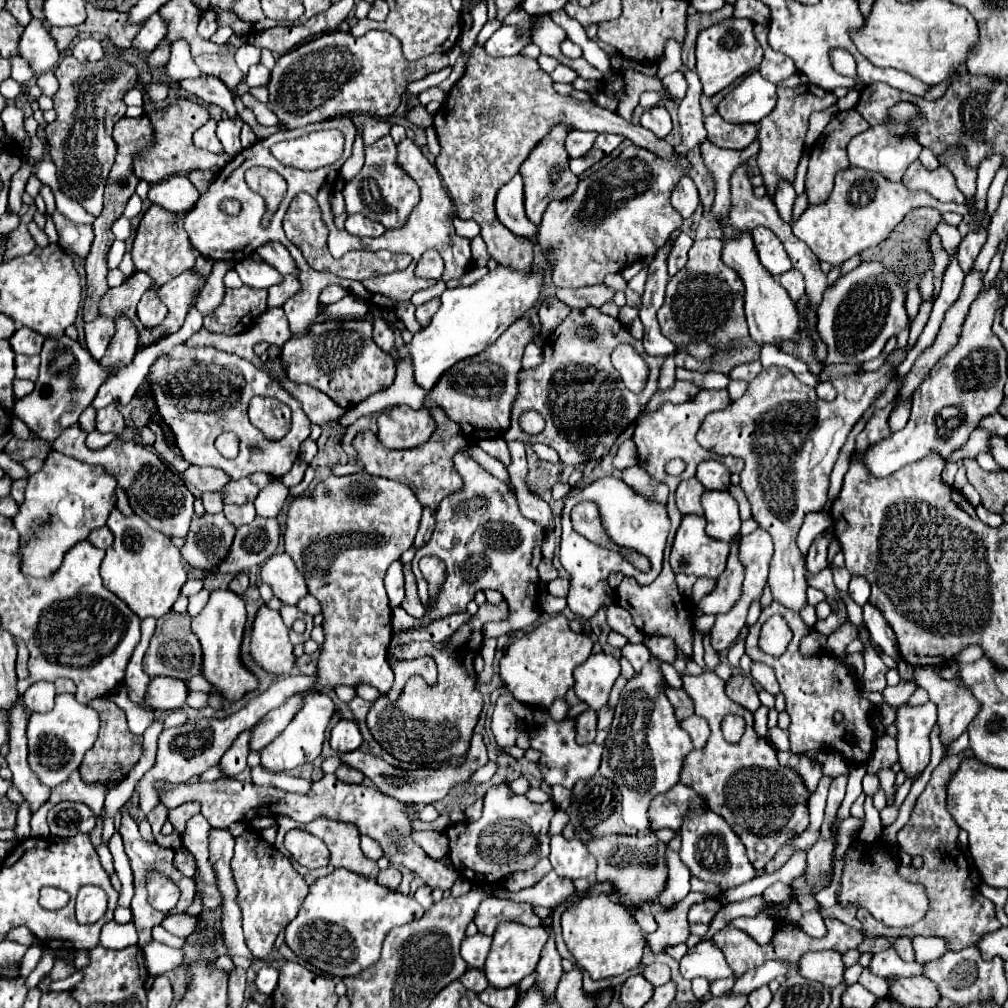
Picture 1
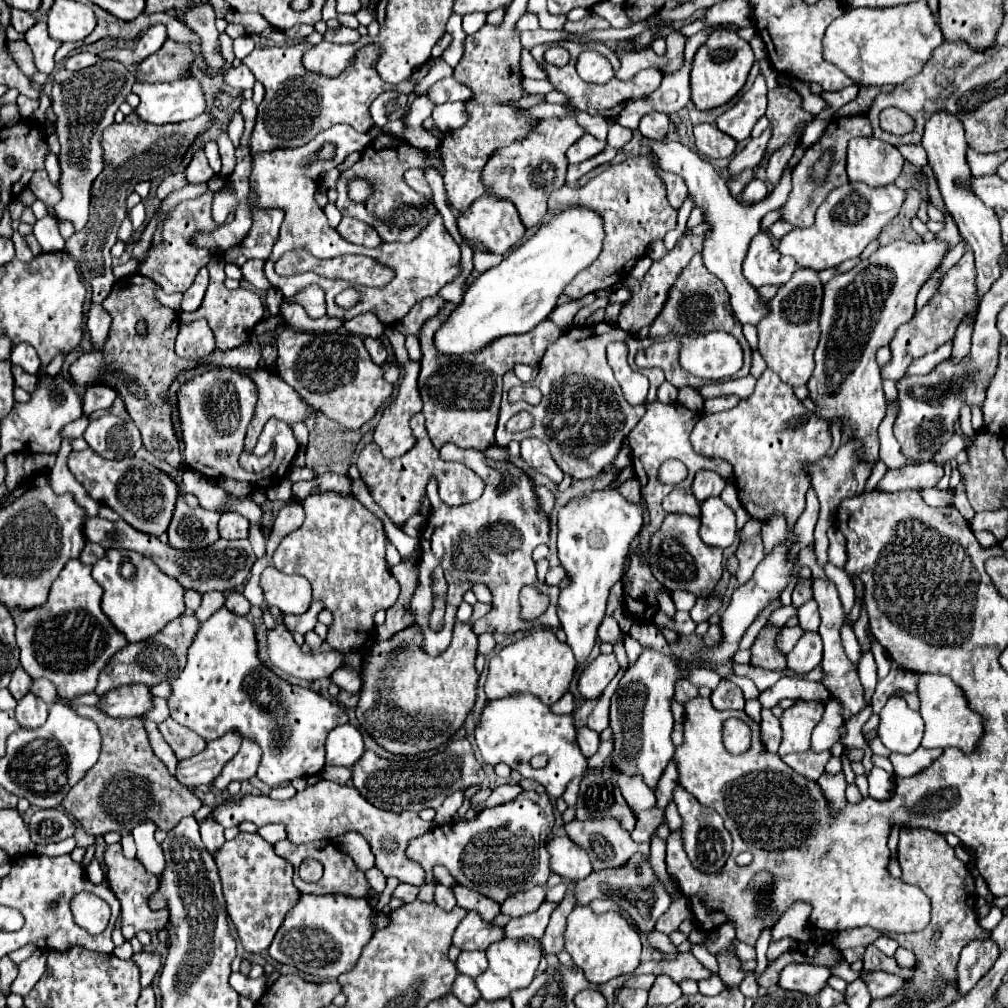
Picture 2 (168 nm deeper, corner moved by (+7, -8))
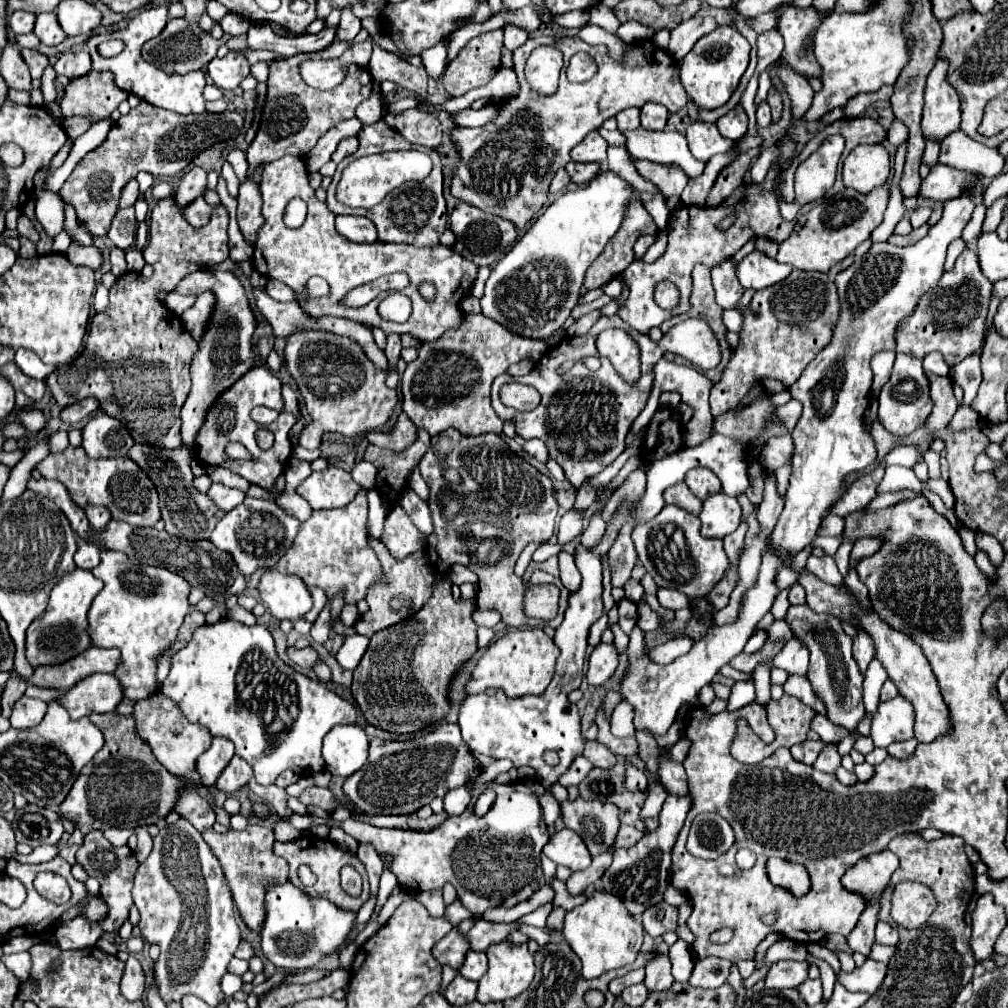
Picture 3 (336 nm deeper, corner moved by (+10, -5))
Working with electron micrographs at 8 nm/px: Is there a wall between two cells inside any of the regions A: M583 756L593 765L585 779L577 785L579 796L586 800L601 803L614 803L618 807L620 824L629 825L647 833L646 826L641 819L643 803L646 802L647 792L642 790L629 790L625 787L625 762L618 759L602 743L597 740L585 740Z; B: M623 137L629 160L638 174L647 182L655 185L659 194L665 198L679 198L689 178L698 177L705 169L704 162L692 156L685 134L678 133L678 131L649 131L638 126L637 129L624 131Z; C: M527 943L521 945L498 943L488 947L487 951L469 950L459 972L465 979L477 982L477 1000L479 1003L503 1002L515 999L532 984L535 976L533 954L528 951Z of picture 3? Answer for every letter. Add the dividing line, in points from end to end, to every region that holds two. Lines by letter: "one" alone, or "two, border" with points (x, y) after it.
A: two, border (618, 759), (610, 768), (593, 768)
B: two, border (629, 156), (652, 162), (677, 165), (689, 177)
C: two, border (485, 952), (488, 966), (477, 982)

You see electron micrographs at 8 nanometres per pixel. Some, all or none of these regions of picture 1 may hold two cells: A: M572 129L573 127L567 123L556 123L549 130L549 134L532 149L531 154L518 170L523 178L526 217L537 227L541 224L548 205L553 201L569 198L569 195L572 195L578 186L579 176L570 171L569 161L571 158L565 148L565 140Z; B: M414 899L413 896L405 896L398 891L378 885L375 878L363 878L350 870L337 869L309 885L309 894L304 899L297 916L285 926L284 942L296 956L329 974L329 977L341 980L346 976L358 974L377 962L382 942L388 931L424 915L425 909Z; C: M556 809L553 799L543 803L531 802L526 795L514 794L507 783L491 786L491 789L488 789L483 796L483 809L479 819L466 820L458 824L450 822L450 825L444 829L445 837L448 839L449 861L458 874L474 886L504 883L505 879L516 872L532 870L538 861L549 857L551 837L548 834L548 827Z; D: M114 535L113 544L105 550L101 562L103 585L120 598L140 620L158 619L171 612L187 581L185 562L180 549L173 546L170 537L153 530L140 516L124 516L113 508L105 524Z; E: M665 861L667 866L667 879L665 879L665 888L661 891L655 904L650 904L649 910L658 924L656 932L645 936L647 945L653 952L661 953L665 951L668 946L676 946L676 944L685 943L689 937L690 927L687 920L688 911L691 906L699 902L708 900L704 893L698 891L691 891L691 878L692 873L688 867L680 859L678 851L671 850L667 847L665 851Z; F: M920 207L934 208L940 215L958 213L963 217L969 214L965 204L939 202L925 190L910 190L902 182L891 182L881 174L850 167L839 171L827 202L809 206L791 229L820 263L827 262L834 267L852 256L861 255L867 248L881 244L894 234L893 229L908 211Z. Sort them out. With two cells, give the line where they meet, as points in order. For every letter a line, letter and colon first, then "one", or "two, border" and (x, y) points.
A: one
B: one
C: one
D: one
E: two, border (690, 890), (671, 905), (664, 906), (657, 902)
F: one

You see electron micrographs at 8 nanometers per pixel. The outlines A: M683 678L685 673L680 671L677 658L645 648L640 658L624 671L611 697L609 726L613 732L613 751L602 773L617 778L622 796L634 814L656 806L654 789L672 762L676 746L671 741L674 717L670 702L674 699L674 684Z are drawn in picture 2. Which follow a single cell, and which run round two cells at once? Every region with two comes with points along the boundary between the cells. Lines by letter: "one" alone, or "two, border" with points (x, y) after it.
A: two, border (607, 761), (614, 770), (620, 773), (638, 775), (653, 789)

